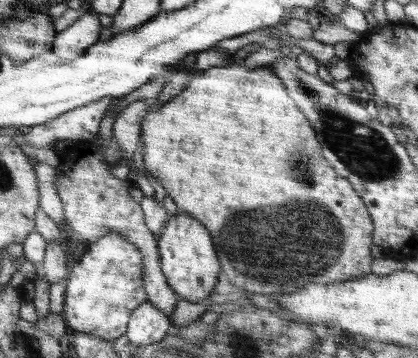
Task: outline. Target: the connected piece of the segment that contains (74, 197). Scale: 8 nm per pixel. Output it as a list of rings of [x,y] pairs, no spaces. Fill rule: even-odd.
[[[96,135],[97,146],[91,155],[79,152],[64,154],[60,165],[53,166],[58,172],[56,182],[58,195],[61,197],[64,218],[73,230],[74,236],[84,239],[86,244],[94,243],[108,232],[118,232],[128,241],[138,246],[144,264],[143,286],[148,301],[155,305],[165,316],[171,316],[180,297],[167,284],[166,276],[162,273],[158,251],[158,236],[153,234],[146,225],[140,203],[129,196],[131,186],[129,179],[119,179],[109,173],[109,170],[119,164],[122,159],[120,146],[112,136],[109,147],[103,148]]]

